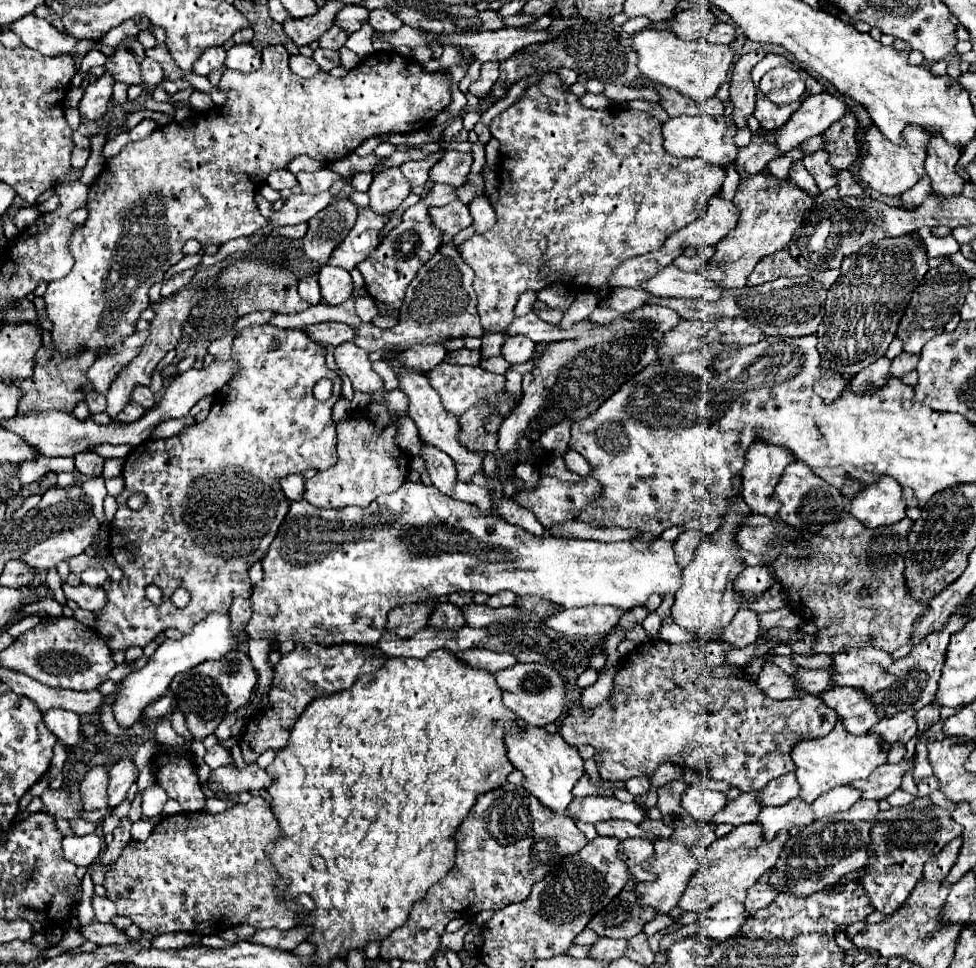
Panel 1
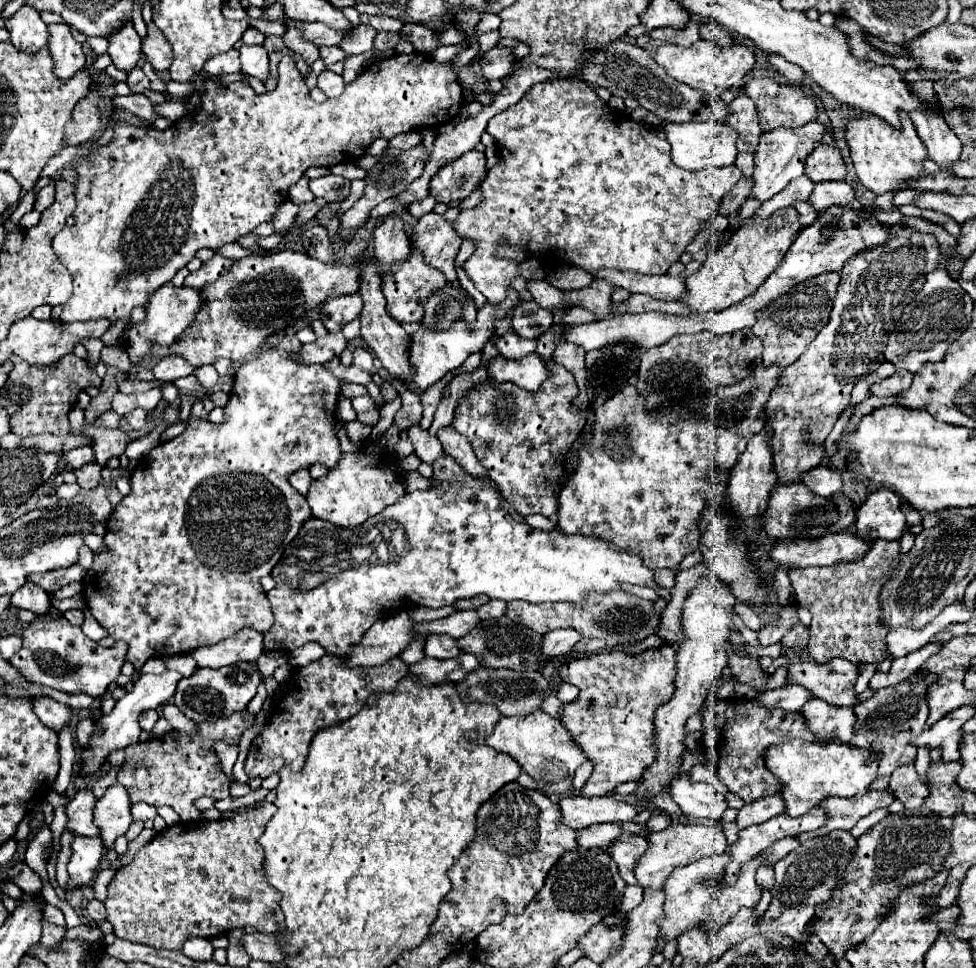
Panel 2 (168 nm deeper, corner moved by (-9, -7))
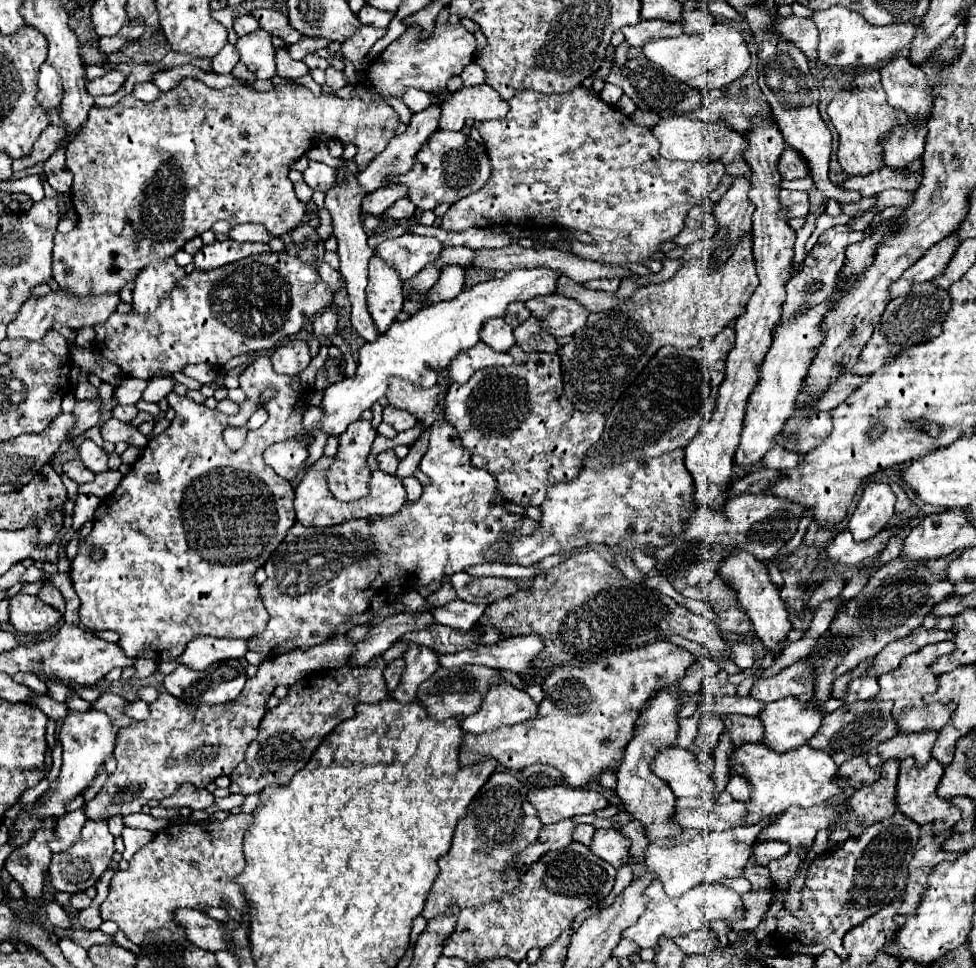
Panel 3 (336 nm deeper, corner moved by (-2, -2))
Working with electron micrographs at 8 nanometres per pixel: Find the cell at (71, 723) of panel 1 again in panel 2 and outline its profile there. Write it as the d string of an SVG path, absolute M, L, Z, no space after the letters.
M42 697L42 701L34 701L34 713L46 727L50 727L56 733L72 725L72 709L62 703L56 703L50 697Z

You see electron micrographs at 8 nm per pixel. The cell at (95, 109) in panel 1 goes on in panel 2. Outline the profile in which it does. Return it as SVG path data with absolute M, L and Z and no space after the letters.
M90 93L78 103L78 109L74 109L74 125L68 125L66 141L70 141L70 145L88 143L100 133L100 129L102 129L100 95Z

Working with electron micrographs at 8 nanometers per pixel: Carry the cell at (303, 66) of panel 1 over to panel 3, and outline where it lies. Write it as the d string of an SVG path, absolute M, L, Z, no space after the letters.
M329 66L325 72L327 72L327 86L331 86L333 90L339 90L349 84L349 78L343 70L335 70L333 66Z

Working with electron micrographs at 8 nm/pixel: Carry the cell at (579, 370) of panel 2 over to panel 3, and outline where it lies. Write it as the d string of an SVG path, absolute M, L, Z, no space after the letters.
M533 316L513 328L513 336L523 352L557 352L557 346L551 346L555 340L541 330L541 324Z

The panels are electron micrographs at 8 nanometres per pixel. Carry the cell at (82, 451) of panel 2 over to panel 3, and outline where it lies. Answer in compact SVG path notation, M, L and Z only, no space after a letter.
M85 440L85 442L81 444L81 448L79 448L79 458L81 458L83 464L85 464L91 472L95 472L95 474L109 470L109 466L107 466L107 460L109 460L107 452L105 452L103 448L99 448L93 440Z

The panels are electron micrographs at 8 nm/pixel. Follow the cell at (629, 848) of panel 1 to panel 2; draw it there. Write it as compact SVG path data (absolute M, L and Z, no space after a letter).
M624 833L622 839L618 839L614 843L612 849L612 857L618 863L620 869L620 877L628 883L628 885L638 885L636 877L634 877L634 867L638 863L638 859L648 851L648 839L642 835L632 835L632 833Z

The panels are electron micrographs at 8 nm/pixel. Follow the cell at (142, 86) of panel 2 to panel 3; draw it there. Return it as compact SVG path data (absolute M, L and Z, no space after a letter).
M111 70L95 80L89 80L85 86L91 96L101 96L101 94L115 94L123 82L125 82L125 76L119 70Z

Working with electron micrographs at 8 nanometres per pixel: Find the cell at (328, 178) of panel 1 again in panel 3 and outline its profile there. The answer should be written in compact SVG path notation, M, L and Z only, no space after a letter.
M309 162L307 170L303 172L303 178L313 190L327 192L331 186L335 186L335 170L321 162Z

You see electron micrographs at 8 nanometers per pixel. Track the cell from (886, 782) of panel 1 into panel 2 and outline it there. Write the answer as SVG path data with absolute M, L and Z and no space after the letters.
M884 789L884 791L868 791L864 795L854 795L854 797L828 797L826 801L822 801L822 809L826 809L826 813L830 813L824 829L818 829L814 833L800 833L798 839L800 843L810 839L810 837L818 837L818 835L826 835L834 829L844 829L850 831L864 815L872 813L878 807L888 807L894 803L894 791Z

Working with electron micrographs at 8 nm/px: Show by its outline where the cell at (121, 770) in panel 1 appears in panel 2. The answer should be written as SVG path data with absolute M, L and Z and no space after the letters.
M114 783L106 789L94 809L94 821L98 821L98 827L102 829L102 839L106 847L112 847L116 837L126 833L132 823L132 813L130 797L124 785Z

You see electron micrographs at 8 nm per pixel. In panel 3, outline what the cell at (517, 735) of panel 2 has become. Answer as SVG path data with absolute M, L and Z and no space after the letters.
M491 684L487 694L483 696L483 708L479 712L465 716L461 722L463 732L483 734L491 732L495 728L513 726L519 724L537 712L537 704L525 694L523 690L517 690L511 684Z

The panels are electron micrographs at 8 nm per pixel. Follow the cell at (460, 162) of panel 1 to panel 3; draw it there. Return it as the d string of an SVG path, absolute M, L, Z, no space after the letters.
M437 130L429 136L429 140L415 154L415 164L409 172L401 176L391 176L385 180L387 186L403 184L407 186L407 198L421 210L433 210L437 204L455 204L457 200L477 192L485 186L491 176L489 156L483 144L473 140L463 132Z

